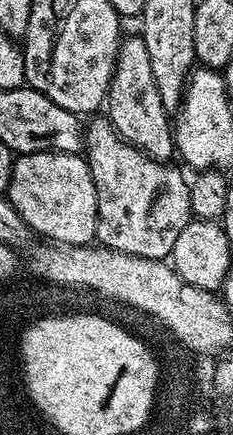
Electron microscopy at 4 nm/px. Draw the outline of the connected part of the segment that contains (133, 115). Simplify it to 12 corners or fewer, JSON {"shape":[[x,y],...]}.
{"shape":[[140,35],[118,49],[106,116],[157,161],[175,154]]}

